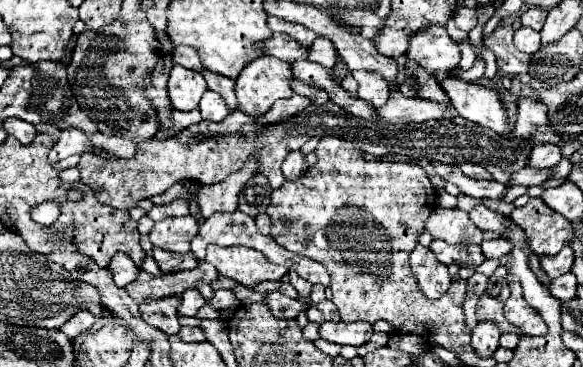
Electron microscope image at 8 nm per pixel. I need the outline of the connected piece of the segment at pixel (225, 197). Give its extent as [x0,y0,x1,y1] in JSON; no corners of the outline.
[195,164,255,218]

